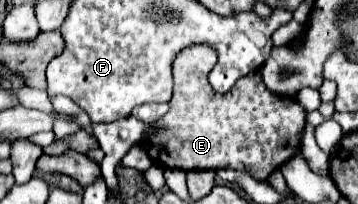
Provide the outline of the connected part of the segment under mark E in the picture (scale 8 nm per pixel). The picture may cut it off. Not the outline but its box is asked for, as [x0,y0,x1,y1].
[144,45,306,179]

